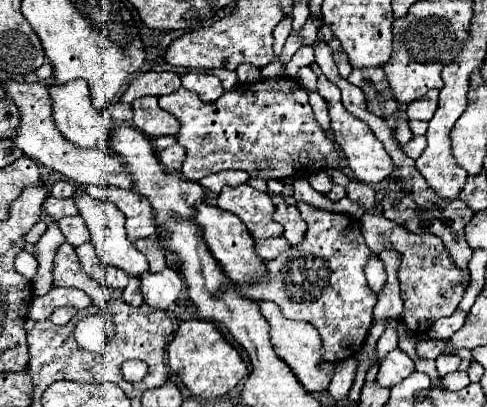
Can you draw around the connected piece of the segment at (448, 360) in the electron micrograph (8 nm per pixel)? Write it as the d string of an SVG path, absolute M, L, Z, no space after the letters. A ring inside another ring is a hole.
M440 355L436 359L436 367L438 367L440 377L444 377L444 375L448 375L452 371L466 371L468 365L470 365L470 361L464 361L458 355Z

